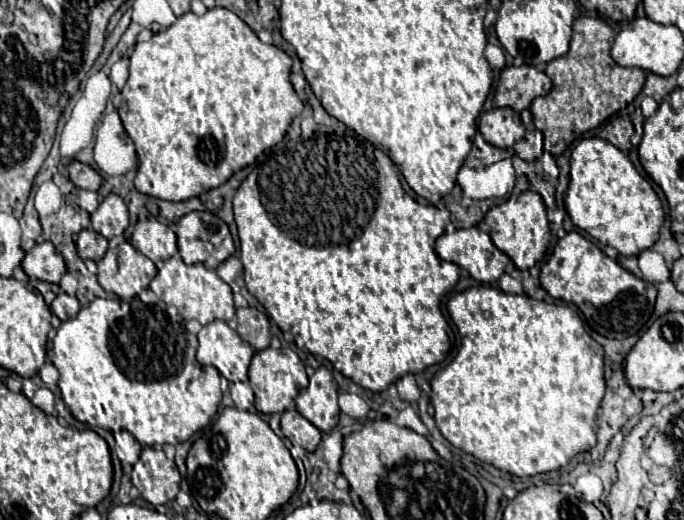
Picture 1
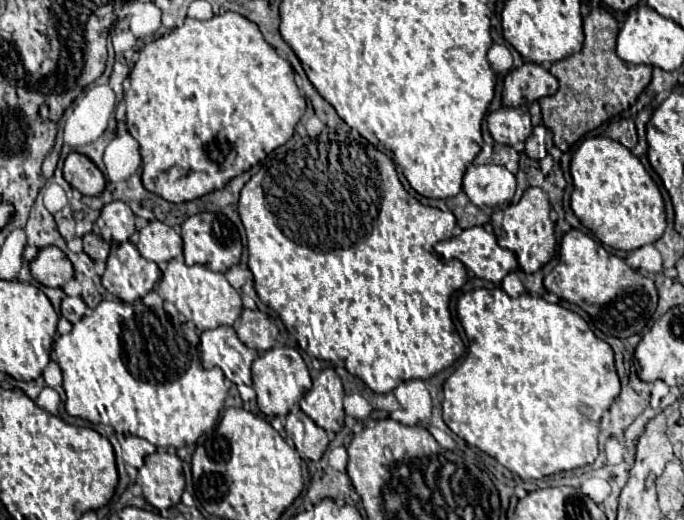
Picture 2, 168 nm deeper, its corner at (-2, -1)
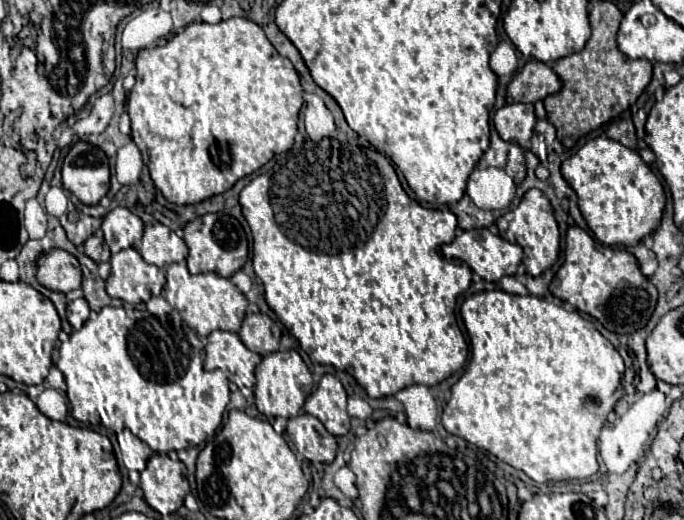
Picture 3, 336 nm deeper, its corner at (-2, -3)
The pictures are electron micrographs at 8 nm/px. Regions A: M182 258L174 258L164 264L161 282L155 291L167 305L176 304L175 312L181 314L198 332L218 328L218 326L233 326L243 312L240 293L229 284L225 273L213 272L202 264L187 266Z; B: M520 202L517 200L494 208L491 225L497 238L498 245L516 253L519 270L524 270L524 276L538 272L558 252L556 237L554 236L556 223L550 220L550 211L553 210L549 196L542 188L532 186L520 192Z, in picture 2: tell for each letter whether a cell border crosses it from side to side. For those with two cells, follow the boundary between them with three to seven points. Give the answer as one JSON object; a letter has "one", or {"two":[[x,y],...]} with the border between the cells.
{"A":"one","B":"one"}

